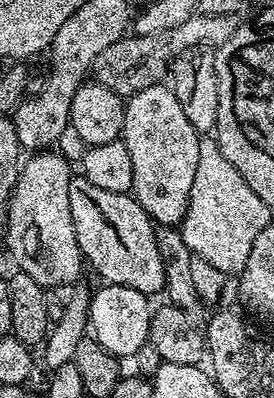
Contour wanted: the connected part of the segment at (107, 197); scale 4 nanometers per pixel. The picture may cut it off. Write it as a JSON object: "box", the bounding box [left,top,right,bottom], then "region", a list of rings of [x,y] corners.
{"box":[70,176,164,296],"region":[[[73,176],[70,180],[70,216],[74,220],[74,236],[83,261],[88,262],[104,277],[105,283],[114,286],[134,288],[138,292],[155,296],[164,290],[164,265],[156,243],[157,227],[147,212],[142,209],[131,193],[106,192],[106,188],[97,188],[82,176]]]}

